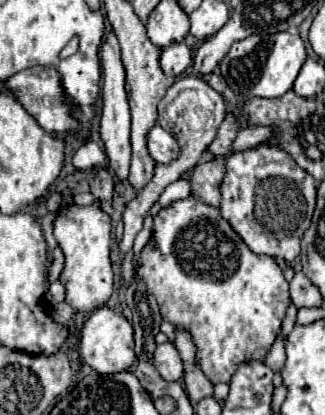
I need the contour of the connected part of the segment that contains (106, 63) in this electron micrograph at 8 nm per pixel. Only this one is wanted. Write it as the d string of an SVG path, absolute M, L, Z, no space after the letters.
M109 31L103 45L101 45L101 67L103 67L103 113L101 113L101 139L105 143L105 153L109 157L109 169L115 171L115 177L121 181L127 179L129 161L131 161L131 111L127 103L127 91L125 91L125 67L121 61L121 47L115 39L115 33Z

